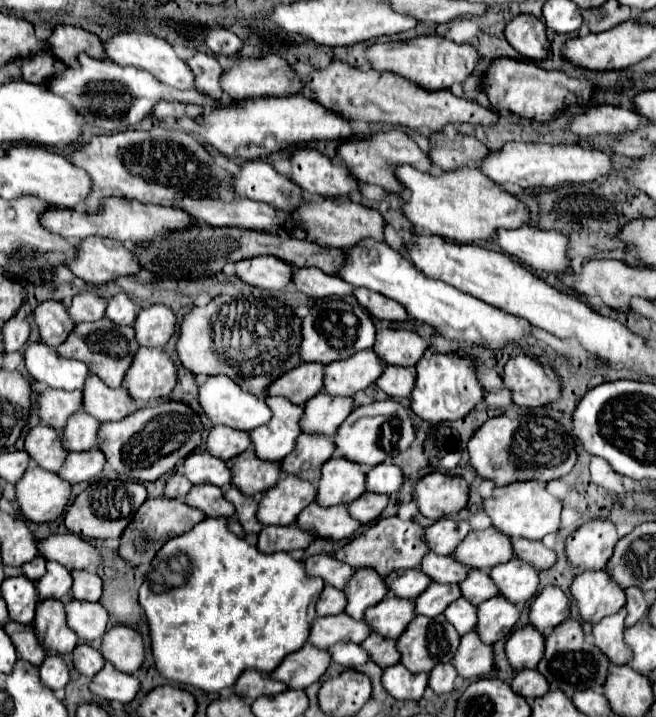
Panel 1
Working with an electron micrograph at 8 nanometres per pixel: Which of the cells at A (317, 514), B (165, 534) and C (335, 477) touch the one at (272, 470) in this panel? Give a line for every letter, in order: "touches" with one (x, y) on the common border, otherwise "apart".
A: apart
B: apart
C: apart

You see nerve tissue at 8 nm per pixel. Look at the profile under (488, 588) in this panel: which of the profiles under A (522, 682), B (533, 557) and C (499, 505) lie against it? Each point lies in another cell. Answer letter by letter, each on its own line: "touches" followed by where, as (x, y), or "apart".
A: apart
B: apart
C: apart

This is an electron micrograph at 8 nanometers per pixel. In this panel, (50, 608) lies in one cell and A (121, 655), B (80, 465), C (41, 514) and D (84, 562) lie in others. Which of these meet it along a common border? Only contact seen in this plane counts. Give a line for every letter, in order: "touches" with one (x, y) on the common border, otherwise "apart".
A: apart
B: apart
C: apart
D: apart

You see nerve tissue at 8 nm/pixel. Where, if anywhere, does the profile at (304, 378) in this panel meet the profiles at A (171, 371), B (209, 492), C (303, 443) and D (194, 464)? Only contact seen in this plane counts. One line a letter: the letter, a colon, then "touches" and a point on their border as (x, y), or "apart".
A: apart
B: apart
C: apart
D: apart

